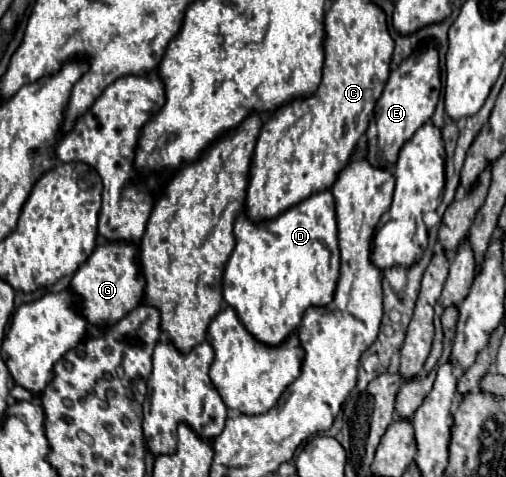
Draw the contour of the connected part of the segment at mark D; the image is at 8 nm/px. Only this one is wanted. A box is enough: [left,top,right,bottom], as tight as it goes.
[224,190,340,346]

